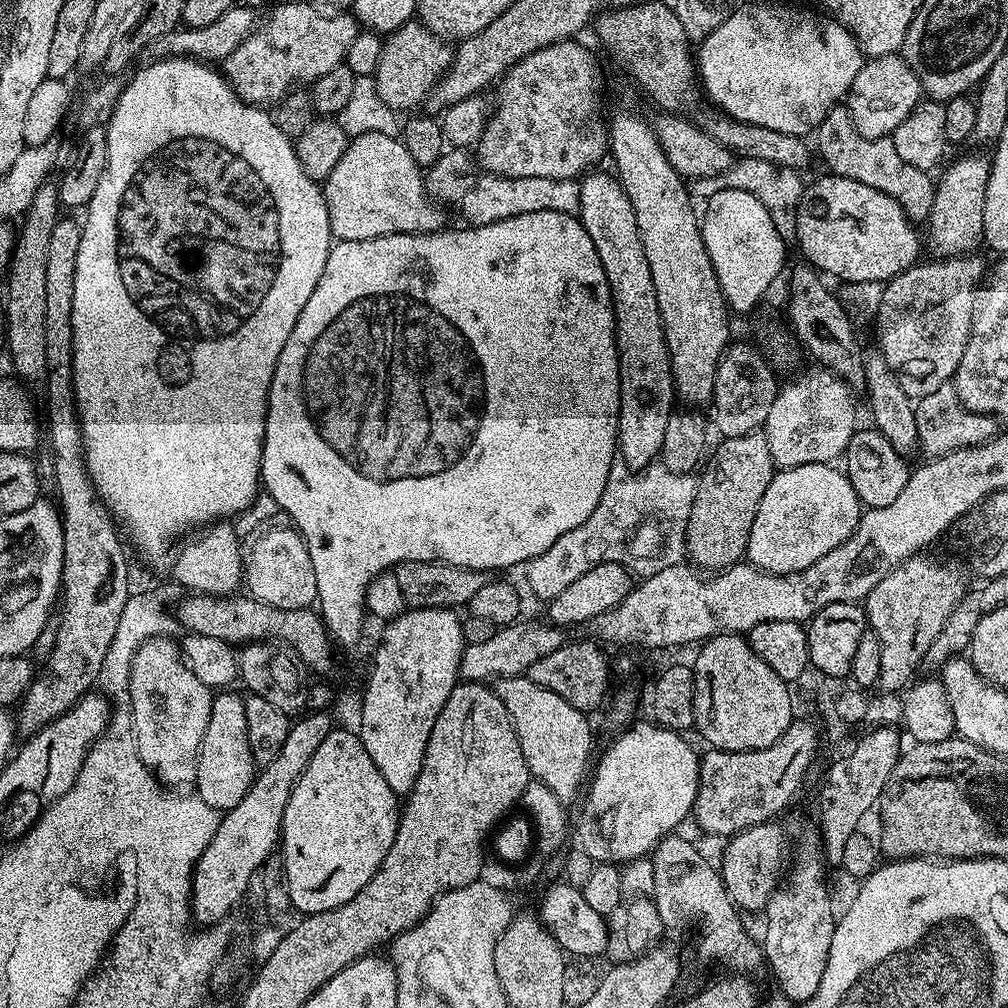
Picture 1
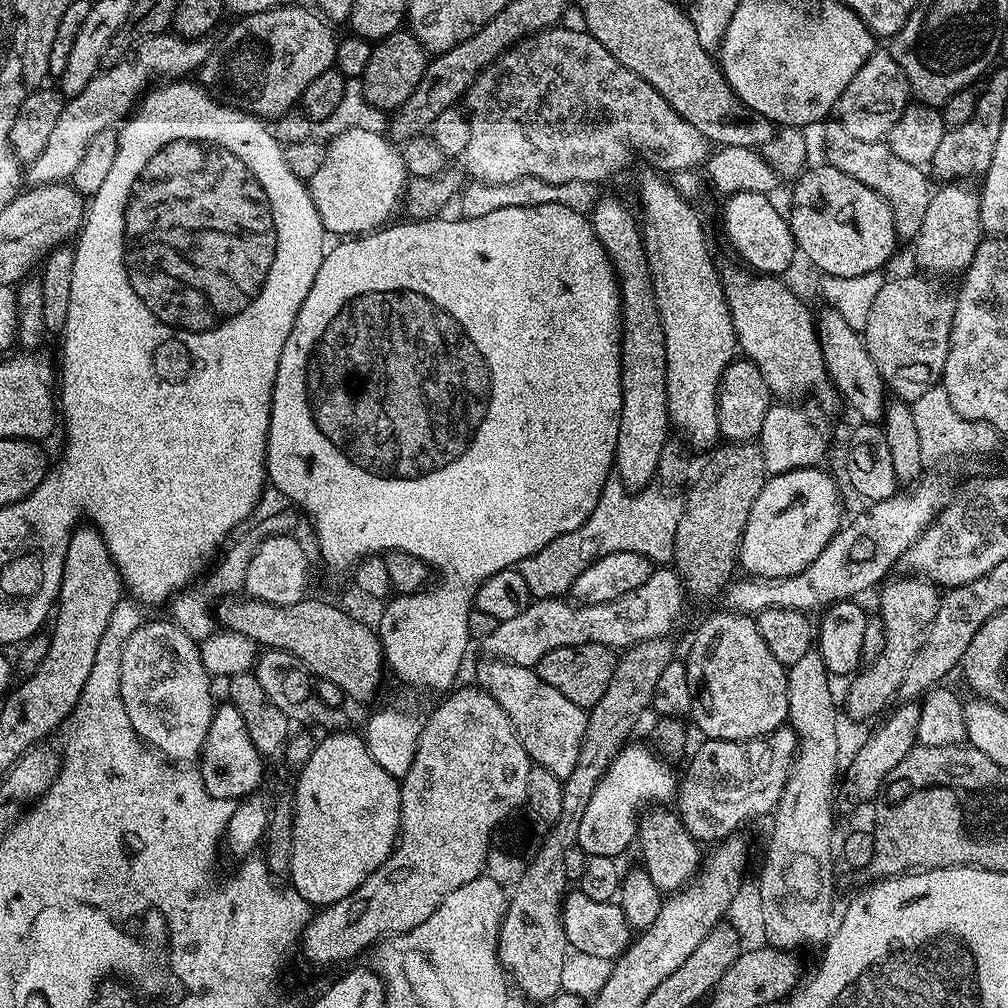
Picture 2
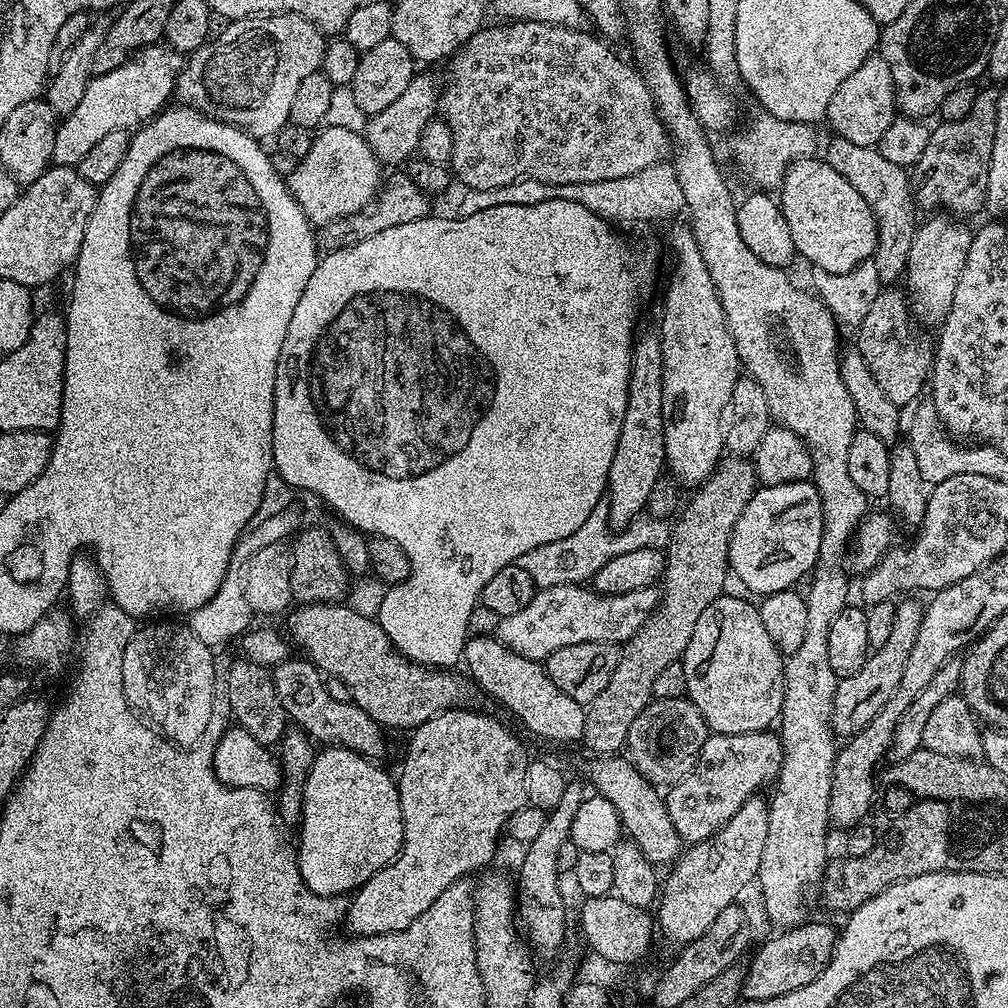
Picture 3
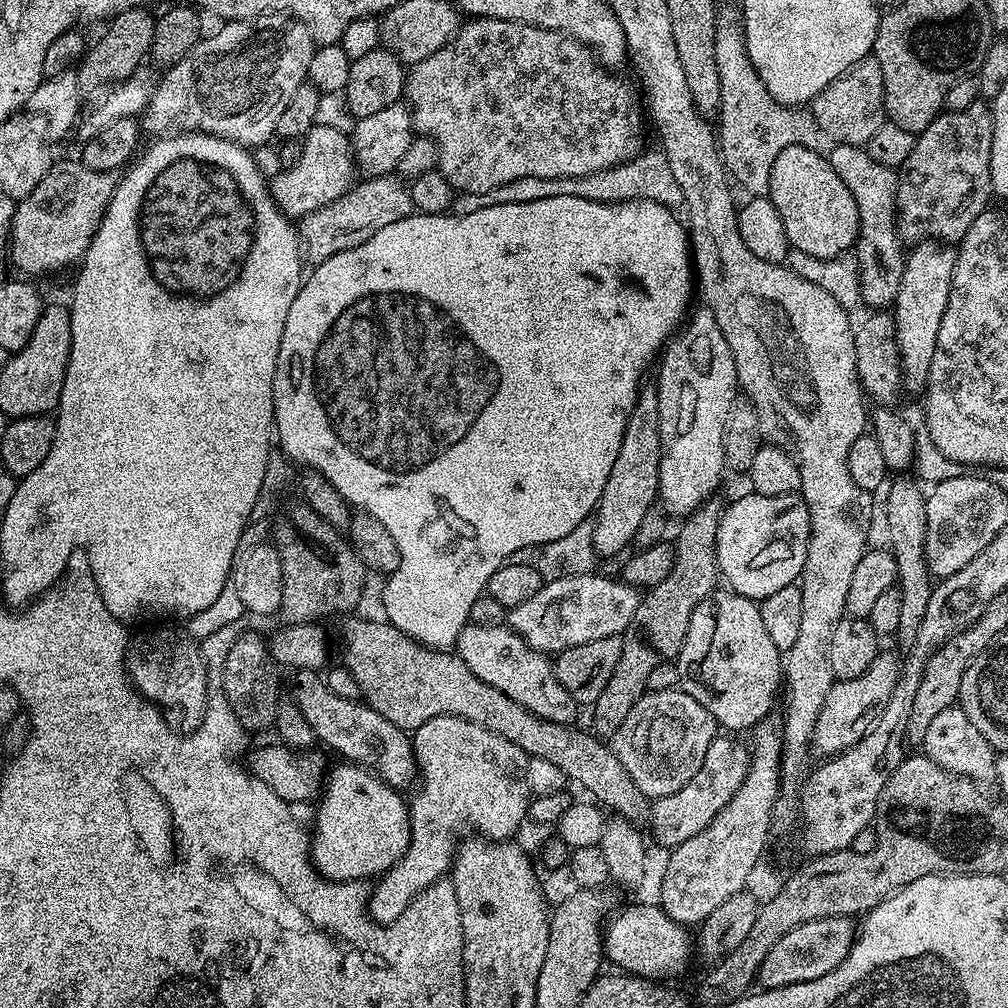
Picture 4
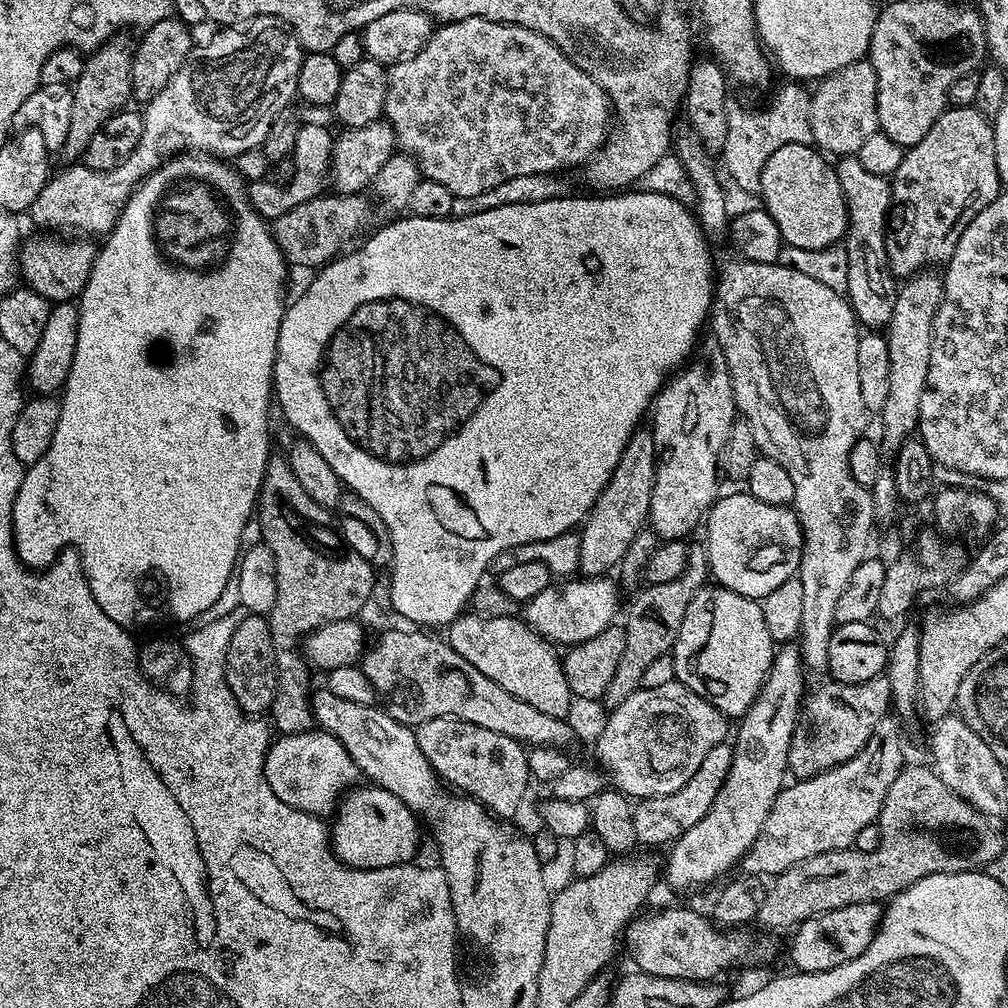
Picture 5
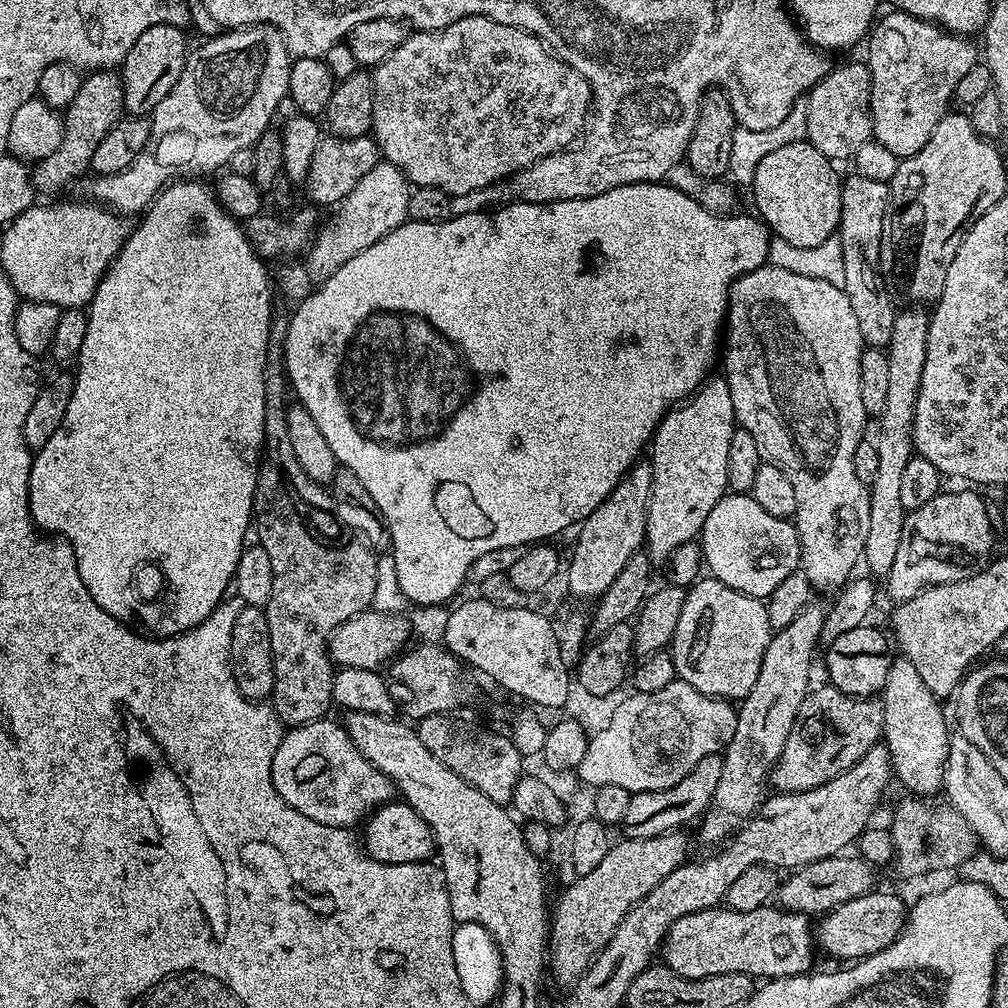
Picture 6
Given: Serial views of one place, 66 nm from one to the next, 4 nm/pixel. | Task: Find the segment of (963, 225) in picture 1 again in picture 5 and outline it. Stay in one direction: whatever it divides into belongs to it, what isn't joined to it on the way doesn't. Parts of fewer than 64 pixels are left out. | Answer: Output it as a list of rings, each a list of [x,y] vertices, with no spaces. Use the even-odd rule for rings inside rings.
[[[932,270],[907,277],[899,285],[894,314],[886,329],[888,357],[890,358],[890,390],[886,393],[886,406],[878,414],[880,428],[884,431],[882,444],[895,450],[917,431],[920,422],[922,390],[926,390],[926,374],[930,374],[930,342],[934,334],[934,314],[944,297],[944,281]]]

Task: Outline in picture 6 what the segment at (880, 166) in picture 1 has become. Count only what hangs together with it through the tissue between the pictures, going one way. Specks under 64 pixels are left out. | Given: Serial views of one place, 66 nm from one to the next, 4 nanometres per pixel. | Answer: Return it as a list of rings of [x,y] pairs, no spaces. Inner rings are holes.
[[[849,174],[848,177],[845,175],[840,186],[838,235],[842,242],[842,259],[846,269],[846,286],[843,289],[850,298],[854,315],[858,318],[858,330],[862,330],[865,345],[881,350],[887,349],[897,313],[897,309],[892,308],[893,297],[879,269],[882,222],[888,209],[889,191],[888,184],[874,182],[874,178],[862,178],[855,174]]]

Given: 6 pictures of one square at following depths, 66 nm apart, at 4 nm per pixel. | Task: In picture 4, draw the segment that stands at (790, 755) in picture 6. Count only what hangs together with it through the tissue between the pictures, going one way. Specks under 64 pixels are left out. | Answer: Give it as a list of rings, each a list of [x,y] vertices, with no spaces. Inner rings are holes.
[[[881,651],[870,662],[870,666],[858,678],[836,680],[830,694],[826,694],[824,709],[818,714],[818,722],[814,722],[811,751],[820,758],[831,758],[839,752],[845,752],[854,746],[870,730],[877,718],[882,714],[886,702],[890,702],[890,694],[900,677],[902,660],[892,652]]]

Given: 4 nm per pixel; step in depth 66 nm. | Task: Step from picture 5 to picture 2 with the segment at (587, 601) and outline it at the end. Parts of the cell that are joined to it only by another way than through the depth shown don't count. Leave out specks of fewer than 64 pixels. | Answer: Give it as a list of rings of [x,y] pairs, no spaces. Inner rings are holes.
[[[672,566],[657,567],[630,594],[605,604],[577,606],[568,598],[536,600],[522,614],[499,621],[494,634],[482,641],[489,657],[505,660],[518,666],[535,668],[536,663],[550,650],[579,644],[601,644],[613,650],[627,650],[642,640],[662,640],[671,637],[680,615],[684,612],[686,589],[680,573]]]

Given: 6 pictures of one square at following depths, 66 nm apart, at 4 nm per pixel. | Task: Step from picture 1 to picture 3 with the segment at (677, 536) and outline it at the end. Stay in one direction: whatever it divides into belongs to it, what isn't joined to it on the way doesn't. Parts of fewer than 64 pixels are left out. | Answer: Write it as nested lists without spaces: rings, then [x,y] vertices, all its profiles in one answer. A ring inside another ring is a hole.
[[[601,502],[594,506],[594,510],[590,510],[590,518],[586,518],[586,522],[582,522],[574,534],[566,534],[566,538],[558,538],[558,542],[546,542],[542,546],[534,546],[534,550],[526,550],[518,562],[522,570],[534,578],[537,589],[559,584],[584,584],[591,581],[594,573],[602,570],[602,566],[606,566],[606,562],[618,554],[643,548],[663,549],[667,545],[669,531],[669,525],[665,521],[644,514],[615,532],[608,523],[607,503]]]

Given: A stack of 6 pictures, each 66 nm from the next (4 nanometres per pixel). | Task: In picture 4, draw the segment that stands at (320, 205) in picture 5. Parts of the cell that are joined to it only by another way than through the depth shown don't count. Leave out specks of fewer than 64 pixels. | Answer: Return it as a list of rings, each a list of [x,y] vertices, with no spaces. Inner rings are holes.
[[[399,175],[370,176],[361,181],[361,184],[359,181],[349,188],[342,198],[298,220],[300,250],[303,259],[307,263],[309,260],[309,265],[315,266],[326,258],[334,258],[334,254],[342,254],[342,250],[350,250],[374,238],[382,226],[390,226],[390,222],[398,222],[413,215],[412,193],[409,185]]]

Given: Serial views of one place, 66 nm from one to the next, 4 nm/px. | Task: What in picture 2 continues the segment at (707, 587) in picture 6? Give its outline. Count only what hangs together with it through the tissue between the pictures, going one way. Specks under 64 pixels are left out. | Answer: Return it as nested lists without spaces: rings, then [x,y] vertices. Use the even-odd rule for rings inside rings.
[[[712,612],[700,624],[692,649],[686,655],[688,677],[692,687],[690,720],[696,723],[701,737],[709,740],[753,740],[768,736],[785,727],[788,720],[788,673],[786,665],[770,654],[770,646],[762,642],[755,619],[742,612]]]

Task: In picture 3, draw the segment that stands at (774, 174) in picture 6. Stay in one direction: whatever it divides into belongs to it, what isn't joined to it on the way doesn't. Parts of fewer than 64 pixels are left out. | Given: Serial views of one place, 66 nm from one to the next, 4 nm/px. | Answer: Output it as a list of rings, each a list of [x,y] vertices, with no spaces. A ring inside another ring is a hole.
[[[820,158],[793,160],[784,172],[784,178],[778,187],[778,203],[790,226],[790,238],[794,238],[797,253],[812,263],[813,269],[821,268],[830,274],[846,274],[858,267],[863,260],[873,259],[876,250],[876,219],[872,207],[830,166],[827,159]]]

